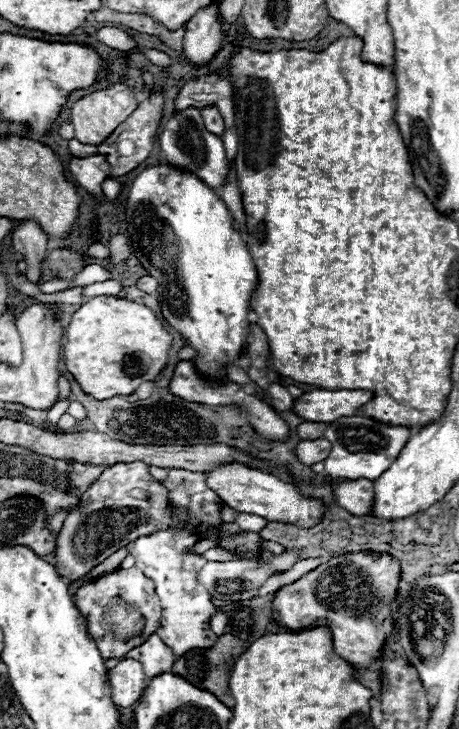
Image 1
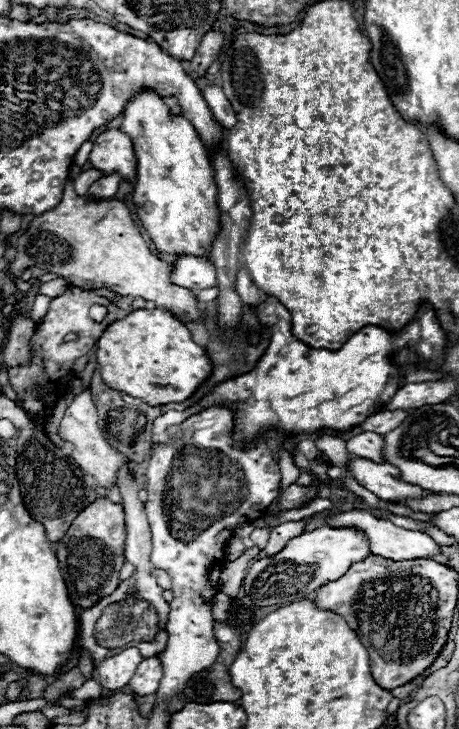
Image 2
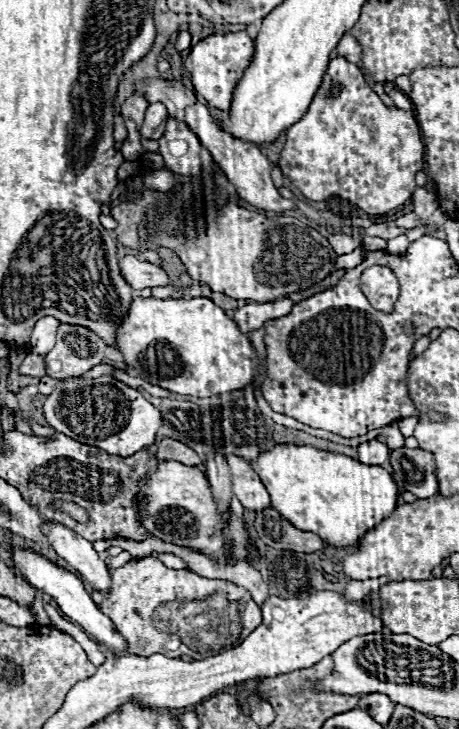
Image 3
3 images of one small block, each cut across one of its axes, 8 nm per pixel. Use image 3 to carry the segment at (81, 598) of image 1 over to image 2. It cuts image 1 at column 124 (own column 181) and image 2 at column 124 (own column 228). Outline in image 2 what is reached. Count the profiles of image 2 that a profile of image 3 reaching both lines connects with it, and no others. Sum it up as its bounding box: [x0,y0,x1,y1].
[78,470,170,664]

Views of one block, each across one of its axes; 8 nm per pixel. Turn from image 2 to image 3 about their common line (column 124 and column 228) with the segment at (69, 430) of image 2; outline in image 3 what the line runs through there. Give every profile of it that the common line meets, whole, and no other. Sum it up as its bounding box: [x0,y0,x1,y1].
[228,456,272,512]

